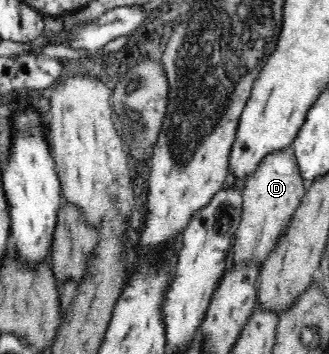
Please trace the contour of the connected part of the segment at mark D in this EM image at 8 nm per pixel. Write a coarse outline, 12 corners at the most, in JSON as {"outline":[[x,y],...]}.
{"outline":[[294,149],[242,184],[230,259],[262,265],[307,190]]}

